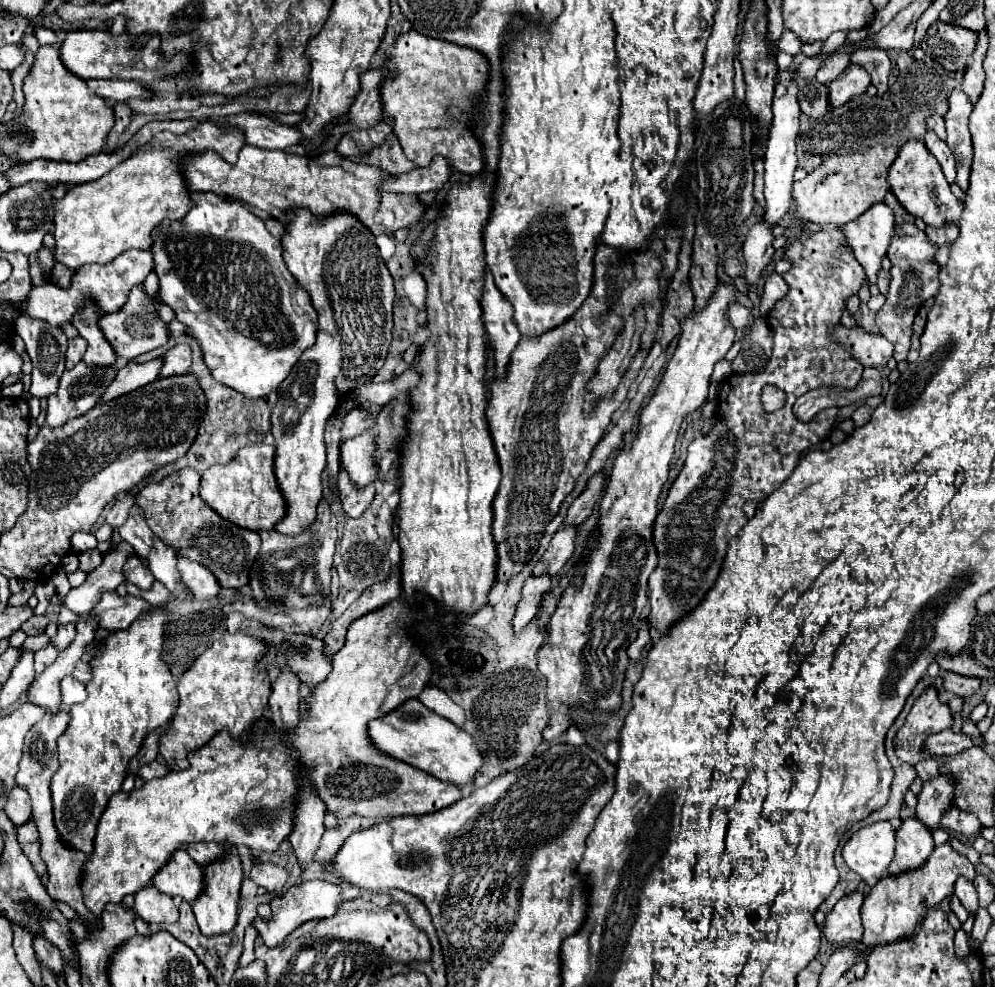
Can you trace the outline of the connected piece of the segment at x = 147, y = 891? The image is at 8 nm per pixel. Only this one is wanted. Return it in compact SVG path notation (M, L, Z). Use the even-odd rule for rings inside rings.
M146 885L142 891L136 893L134 909L138 917L142 917L146 923L174 923L178 921L178 907L174 905L172 897L164 895L152 885Z

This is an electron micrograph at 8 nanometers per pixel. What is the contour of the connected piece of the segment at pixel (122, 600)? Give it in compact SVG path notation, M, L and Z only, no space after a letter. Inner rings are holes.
M110 591L102 595L100 603L92 609L92 615L100 617L100 627L108 631L118 631L130 627L140 613L148 611L150 603L146 603L142 597L126 595L120 597L116 591Z

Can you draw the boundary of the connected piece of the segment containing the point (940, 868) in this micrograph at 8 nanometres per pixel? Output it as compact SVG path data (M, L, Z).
M946 843L942 847L936 847L930 859L920 869L898 875L898 879L896 877L890 879L888 875L880 879L872 887L872 893L864 899L862 905L862 925L864 925L862 945L866 949L872 949L876 945L888 945L912 937L918 929L918 923L924 919L926 911L954 893L954 883L958 877L974 881L976 877L974 865L968 861L966 855L958 853Z

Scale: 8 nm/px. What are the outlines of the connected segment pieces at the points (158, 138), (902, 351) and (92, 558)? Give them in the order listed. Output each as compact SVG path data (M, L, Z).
M208 119L200 121L198 127L186 135L156 133L144 147L146 149L136 151L100 179L72 185L66 191L66 197L56 201L54 257L58 263L78 269L86 263L110 263L122 251L134 247L150 249L152 229L164 219L184 219L194 205L182 173L184 157L202 151L216 151L224 161L236 163L244 139L242 131L234 131L234 127L218 127Z
M904 223L896 227L892 245L888 249L888 259L892 261L892 281L890 281L890 291L884 307L876 313L876 325L880 333L894 345L894 359L896 361L906 361L906 355L910 351L910 335L912 335L912 323L914 317L920 309L920 305L934 297L940 279L938 279L938 263L934 259L936 247L928 241L926 233L920 231L914 223Z
M90 549L90 551L80 553L78 559L80 559L80 569L90 573L94 567L98 567L102 563L102 553L98 549Z

